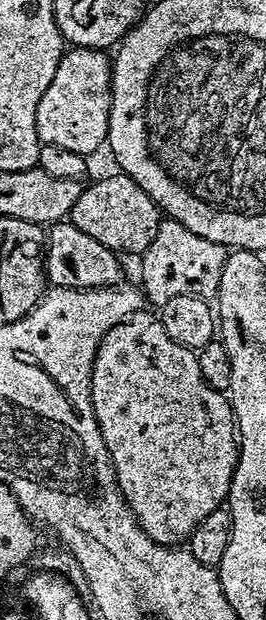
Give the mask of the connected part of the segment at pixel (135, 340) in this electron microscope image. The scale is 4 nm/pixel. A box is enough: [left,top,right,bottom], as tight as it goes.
[92,308,238,546]

